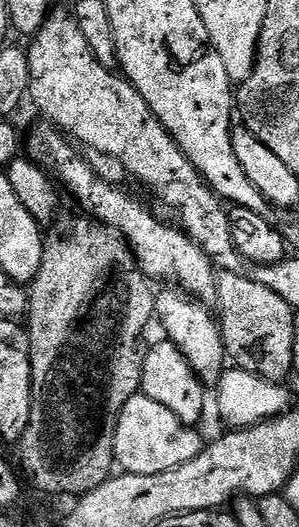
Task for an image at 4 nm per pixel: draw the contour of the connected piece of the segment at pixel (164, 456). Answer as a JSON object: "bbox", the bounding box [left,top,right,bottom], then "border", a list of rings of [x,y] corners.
{"bbox":[114,394,204,474],"border":[[[136,394],[126,402],[118,418],[114,462],[128,474],[156,474],[176,469],[203,451],[204,441],[198,433],[195,428],[184,425],[174,413],[164,409],[164,405],[152,401],[152,397]]]}

